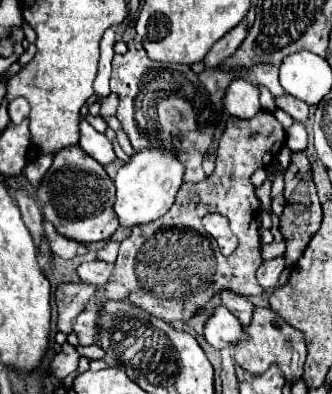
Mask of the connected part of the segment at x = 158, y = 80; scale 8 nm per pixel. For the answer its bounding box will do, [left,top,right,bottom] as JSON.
[110,40,286,182]

